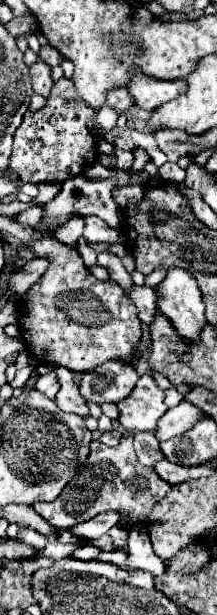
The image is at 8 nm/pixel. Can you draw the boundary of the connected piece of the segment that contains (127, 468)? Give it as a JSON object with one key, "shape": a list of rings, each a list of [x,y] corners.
{"shape":[[[124,433],[118,447],[106,447],[100,441],[92,441],[90,455],[82,469],[78,469],[66,489],[56,497],[56,501],[34,503],[36,513],[40,513],[48,523],[60,529],[68,529],[106,511],[120,513],[124,525],[146,523],[152,507],[166,497],[172,485],[166,483],[154,469],[148,469],[138,461],[132,441],[134,433]]]}

